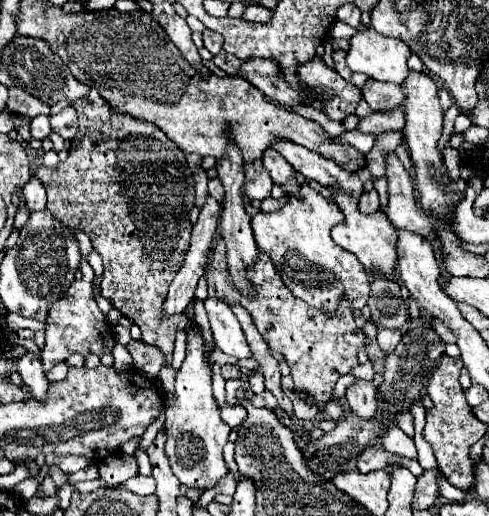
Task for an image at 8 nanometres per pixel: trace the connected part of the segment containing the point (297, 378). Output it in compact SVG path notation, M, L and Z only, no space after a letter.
M221 237L215 241L205 277L209 297L217 297L223 301L227 299L227 303L239 303L241 307L245 307L269 349L281 353L289 363L293 385L297 389L307 389L321 407L333 397L337 379L351 373L351 369L357 365L357 349L365 343L365 335L355 325L353 309L349 307L349 303L341 299L337 315L325 315L325 311L313 311L313 307L305 307L305 301L297 299L281 283L281 275L277 275L277 269L273 267L267 253L259 251L257 261L247 267L247 279L255 289L253 297L241 295L241 291L235 287L225 259L225 241Z

